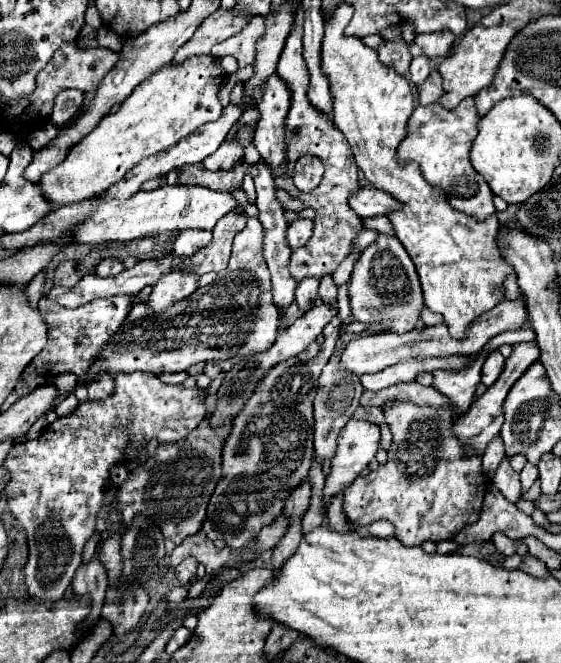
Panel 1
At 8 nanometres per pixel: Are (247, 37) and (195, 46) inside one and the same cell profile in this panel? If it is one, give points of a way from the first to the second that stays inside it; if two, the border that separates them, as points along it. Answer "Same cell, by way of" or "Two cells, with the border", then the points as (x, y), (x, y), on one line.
Two cells, with the border (210, 54), (211, 49), (217, 43), (221, 43), (221, 41), (239, 33), (243, 27), (246, 27), (254, 19), (254, 16)

